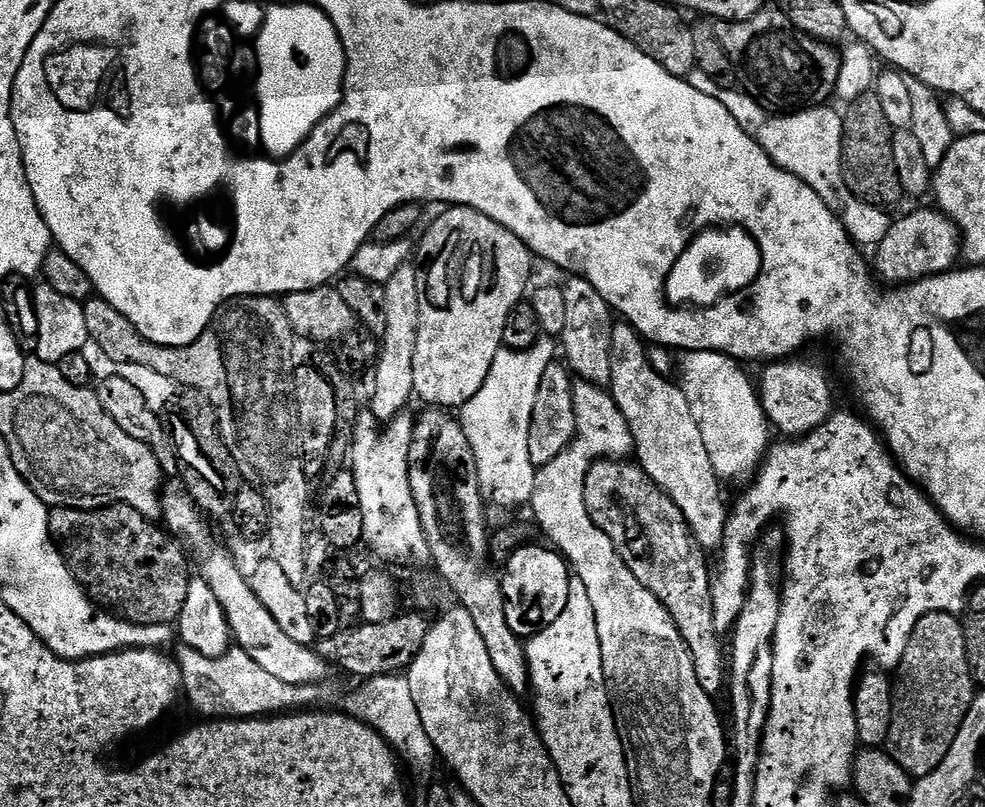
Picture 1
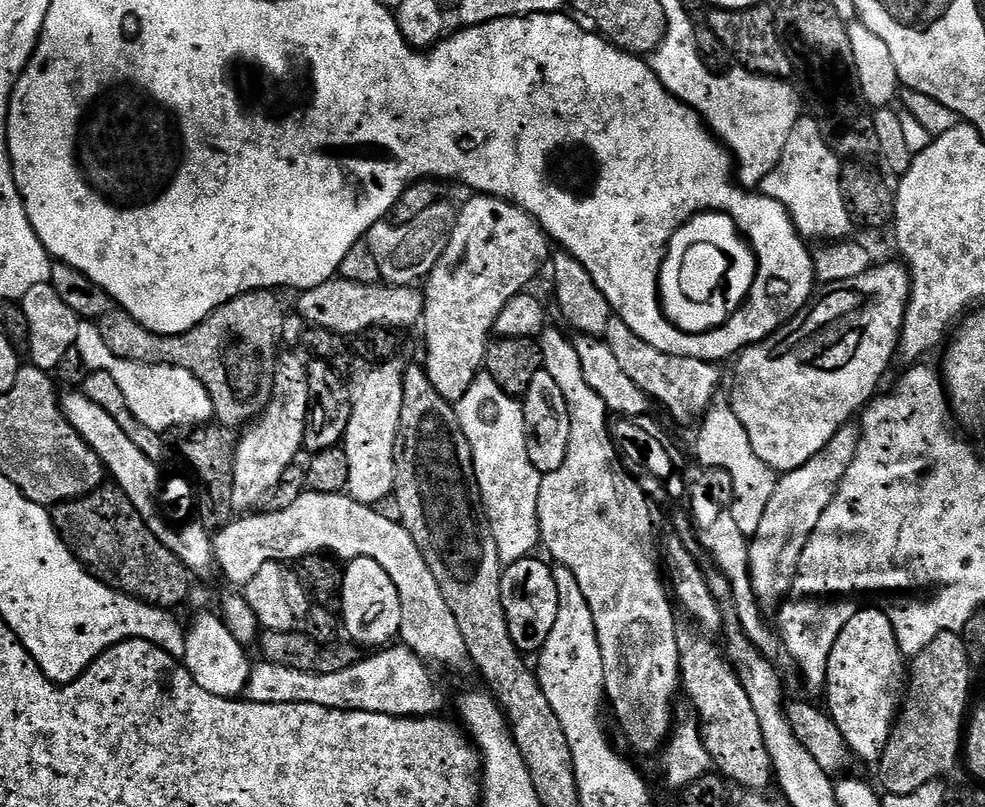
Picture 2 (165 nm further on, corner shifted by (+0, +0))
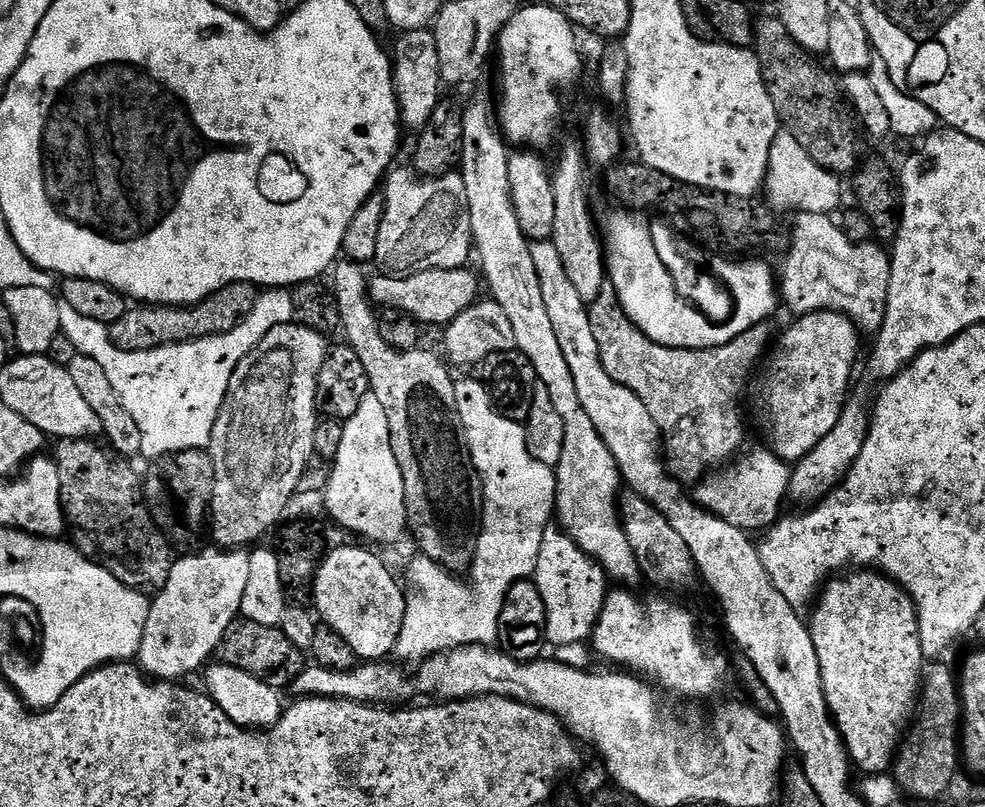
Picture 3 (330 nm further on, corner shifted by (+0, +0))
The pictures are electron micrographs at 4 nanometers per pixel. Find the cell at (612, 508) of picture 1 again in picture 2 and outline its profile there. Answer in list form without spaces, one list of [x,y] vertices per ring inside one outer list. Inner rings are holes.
[[[680,630],[676,633],[680,651],[680,683],[683,695],[688,695],[689,702],[700,715],[700,736],[715,771],[725,781],[748,788],[744,790],[764,790],[768,783],[773,783],[774,771],[766,742],[762,738],[762,726],[758,726],[758,718],[754,715],[754,706],[751,705],[735,667],[725,656],[721,645],[716,645],[712,641],[715,639],[699,631],[691,631]]]

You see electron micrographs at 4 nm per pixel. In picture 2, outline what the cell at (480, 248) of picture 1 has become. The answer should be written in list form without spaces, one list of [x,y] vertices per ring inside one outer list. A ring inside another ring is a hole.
[[[473,194],[465,204],[459,205],[456,225],[446,242],[446,250],[442,250],[442,258],[438,258],[422,288],[422,329],[424,328],[424,348],[428,351],[422,367],[428,373],[430,382],[434,382],[434,390],[438,390],[442,398],[455,402],[463,398],[466,390],[470,390],[474,378],[483,369],[484,355],[502,306],[506,306],[506,302],[510,302],[510,298],[514,298],[519,292],[525,291],[529,287],[528,283],[543,268],[545,271],[550,260],[548,248],[550,249],[548,235],[540,229],[539,222],[527,210],[511,204],[509,200]]]

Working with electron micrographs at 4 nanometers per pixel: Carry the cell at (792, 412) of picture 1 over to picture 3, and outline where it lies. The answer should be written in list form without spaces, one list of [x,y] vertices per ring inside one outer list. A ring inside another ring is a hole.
[[[814,312],[811,316],[801,316],[795,321],[797,324],[792,324],[788,328],[788,332],[779,333],[778,344],[780,340],[780,348],[773,347],[770,355],[767,357],[766,363],[763,365],[762,371],[759,373],[758,379],[755,381],[756,393],[753,394],[752,400],[756,403],[756,416],[760,420],[764,420],[764,436],[769,440],[770,450],[774,453],[779,460],[785,462],[795,462],[801,460],[804,457],[804,453],[809,452],[812,449],[813,444],[817,444],[820,438],[827,434],[828,429],[834,426],[836,417],[839,412],[844,409],[844,401],[846,399],[846,391],[844,387],[852,380],[852,356],[856,356],[860,352],[860,339],[862,339],[861,333],[854,330],[852,319],[848,316],[842,316],[834,312]]]

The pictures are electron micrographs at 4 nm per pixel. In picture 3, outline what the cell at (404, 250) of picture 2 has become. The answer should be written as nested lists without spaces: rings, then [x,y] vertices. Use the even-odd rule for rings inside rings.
[[[399,166],[393,167],[389,171],[386,179],[382,184],[382,195],[384,198],[384,213],[382,214],[382,230],[378,230],[378,250],[376,251],[376,258],[374,261],[375,267],[381,273],[389,276],[409,276],[415,272],[422,270],[454,270],[455,268],[465,267],[469,263],[468,255],[471,257],[474,252],[474,245],[472,243],[472,227],[470,226],[470,206],[466,198],[466,182],[463,175],[459,171],[448,172],[444,176],[417,176],[412,171],[411,167]]]

